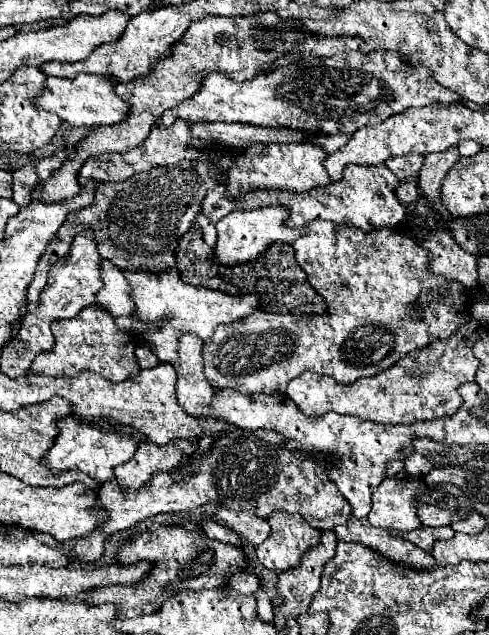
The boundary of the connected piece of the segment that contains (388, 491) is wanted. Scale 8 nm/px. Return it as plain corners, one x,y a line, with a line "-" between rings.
408,472
386,476
372,494
372,510
368,520
376,528
412,532
422,526
416,516
416,498
424,498
432,490
422,478

